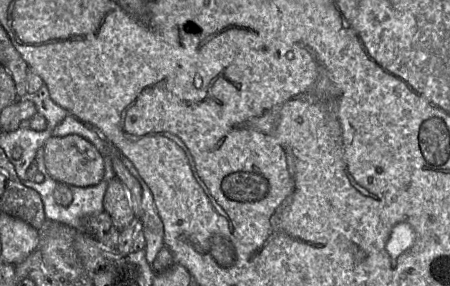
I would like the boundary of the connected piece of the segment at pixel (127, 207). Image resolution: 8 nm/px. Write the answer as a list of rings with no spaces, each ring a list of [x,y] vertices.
[[[116,177],[107,186],[103,197],[103,207],[104,211],[110,215],[113,225],[119,231],[136,222],[128,190]]]

